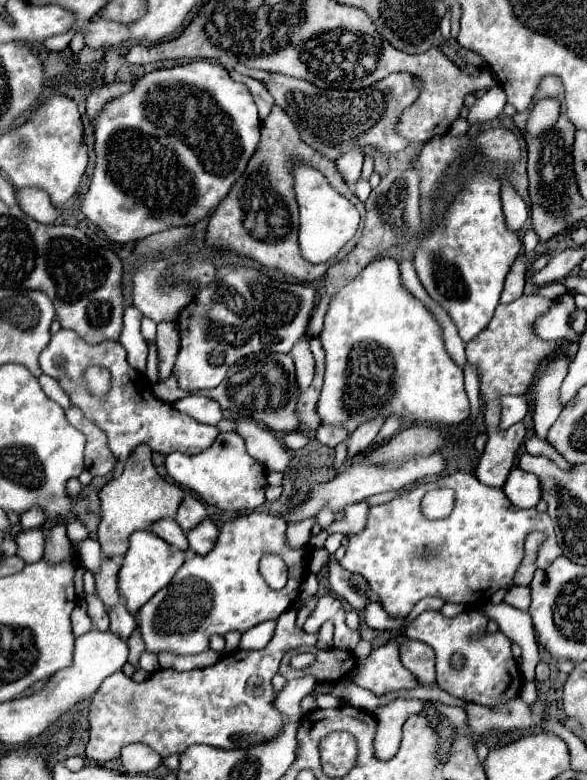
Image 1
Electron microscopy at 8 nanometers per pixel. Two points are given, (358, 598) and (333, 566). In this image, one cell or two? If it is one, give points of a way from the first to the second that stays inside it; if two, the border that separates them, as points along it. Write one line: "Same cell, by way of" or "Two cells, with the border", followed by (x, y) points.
Same cell, by way of (357, 598), (340, 585)

